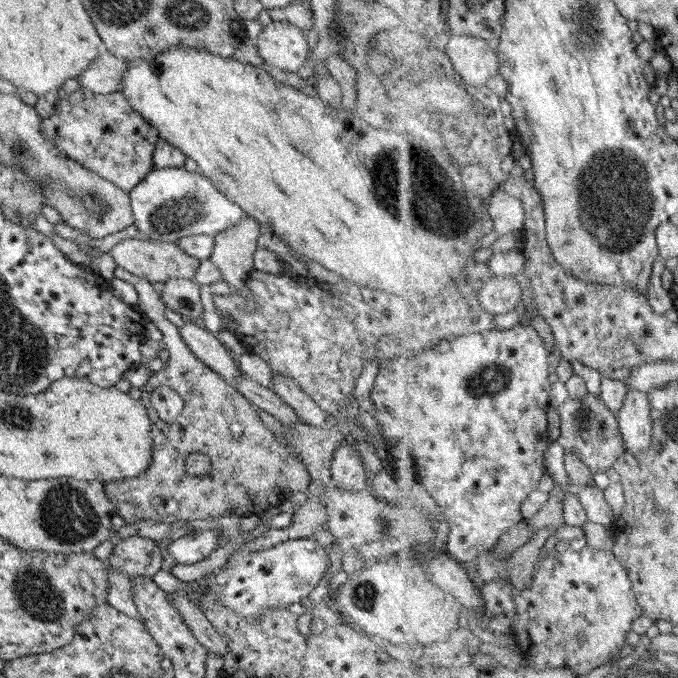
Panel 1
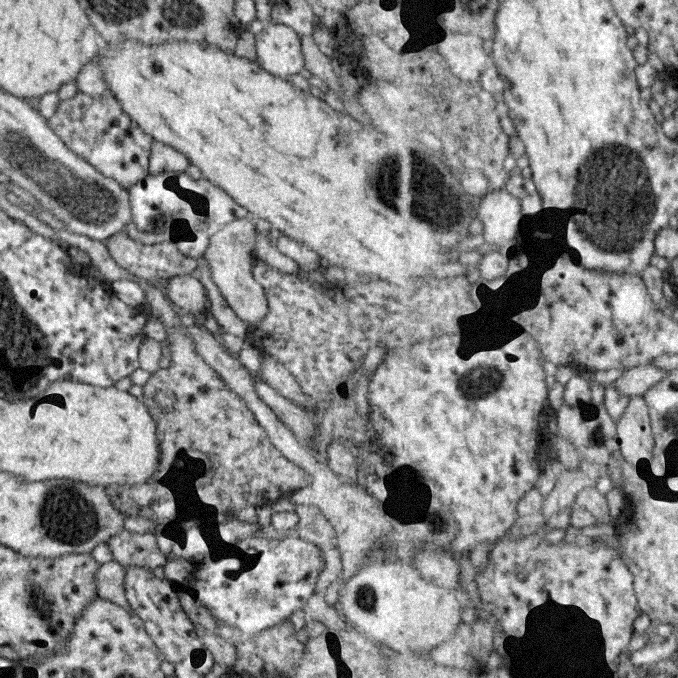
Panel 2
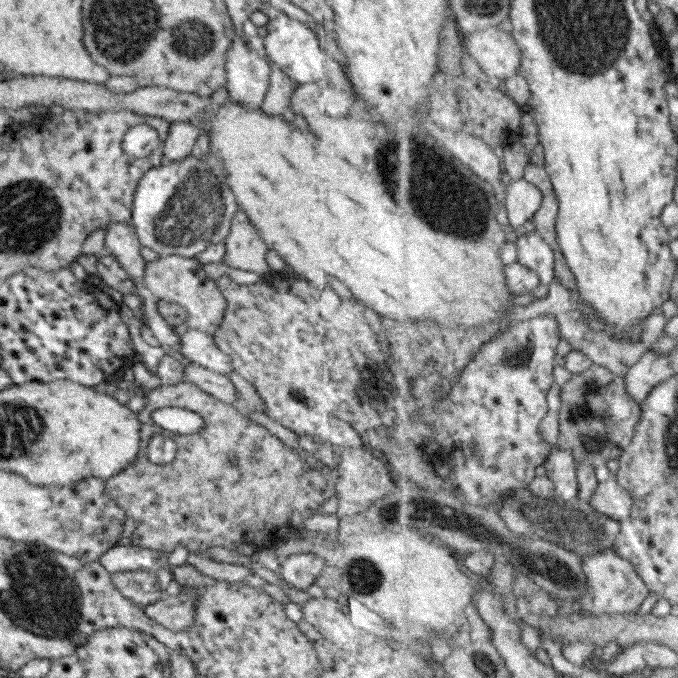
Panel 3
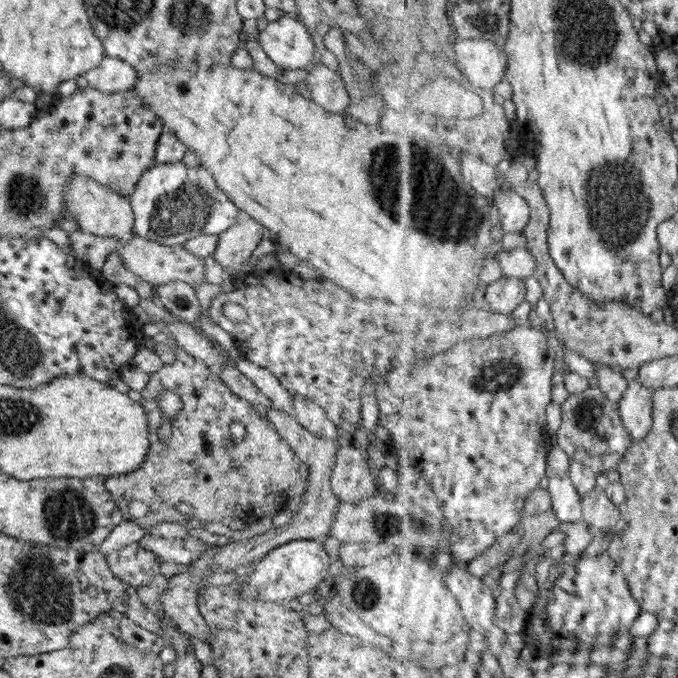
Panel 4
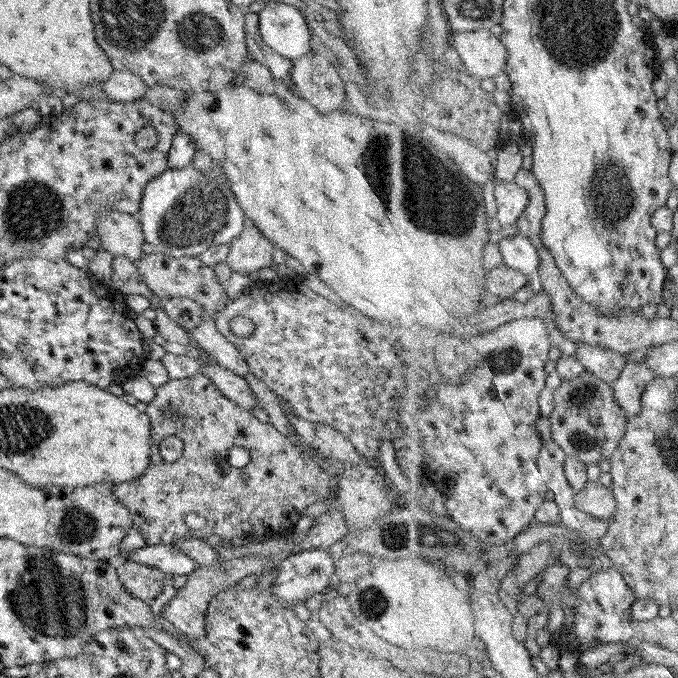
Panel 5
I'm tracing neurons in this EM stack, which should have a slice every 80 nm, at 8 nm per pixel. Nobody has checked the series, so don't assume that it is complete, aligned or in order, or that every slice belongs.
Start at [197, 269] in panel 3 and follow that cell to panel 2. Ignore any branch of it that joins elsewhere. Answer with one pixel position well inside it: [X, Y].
[161, 262]

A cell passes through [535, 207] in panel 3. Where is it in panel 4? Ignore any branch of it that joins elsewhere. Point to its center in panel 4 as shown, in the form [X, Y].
[514, 212]

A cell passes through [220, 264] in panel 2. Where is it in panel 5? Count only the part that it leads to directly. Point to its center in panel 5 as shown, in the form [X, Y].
[250, 251]

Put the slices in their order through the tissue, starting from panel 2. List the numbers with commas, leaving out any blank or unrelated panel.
2, 1, 4, 5, 3

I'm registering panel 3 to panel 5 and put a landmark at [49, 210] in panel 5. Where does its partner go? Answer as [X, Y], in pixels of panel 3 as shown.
[42, 212]

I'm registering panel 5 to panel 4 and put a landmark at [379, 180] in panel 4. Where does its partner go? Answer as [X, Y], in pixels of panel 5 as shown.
[371, 169]

